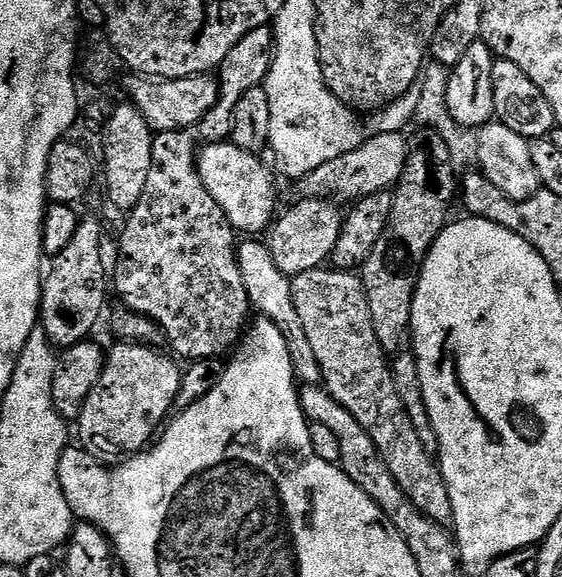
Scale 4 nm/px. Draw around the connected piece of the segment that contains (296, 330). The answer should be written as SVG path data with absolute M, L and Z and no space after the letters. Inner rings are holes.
M243 239L238 242L237 256L239 259L239 270L245 279L245 291L251 300L252 310L259 317L267 317L285 335L285 343L289 347L289 355L293 363L293 371L296 378L303 385L318 385L321 378L319 376L319 364L313 356L313 347L309 344L309 339L305 335L305 326L297 315L297 310L293 307L293 291L291 290L291 278L273 263L270 248L263 245L259 239Z

